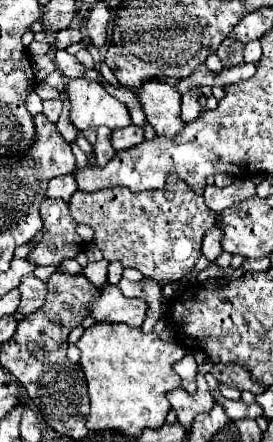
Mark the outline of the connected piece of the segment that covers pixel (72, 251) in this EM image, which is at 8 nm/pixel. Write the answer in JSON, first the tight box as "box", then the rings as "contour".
{"box":[27,198,83,266],"contour":[[[45,198],[41,204],[43,238],[37,242],[27,260],[39,266],[55,266],[61,260],[75,258],[83,250],[83,240],[75,232],[77,222],[73,220],[67,202]]]}

